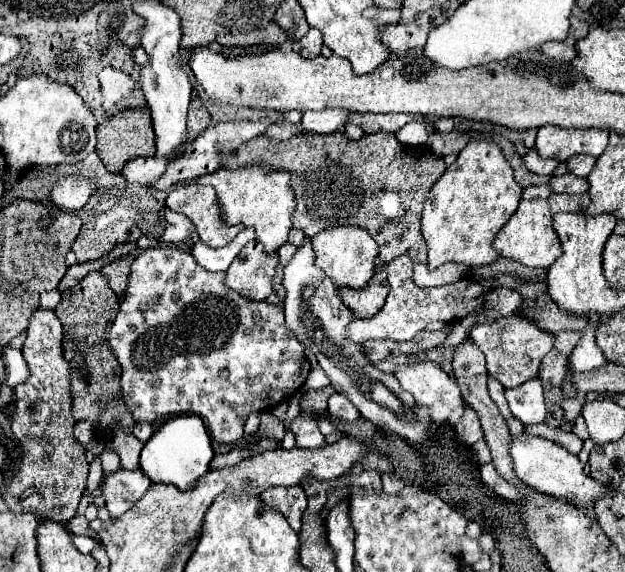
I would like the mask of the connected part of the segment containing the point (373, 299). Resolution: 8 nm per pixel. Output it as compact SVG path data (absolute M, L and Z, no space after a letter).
M380 267L376 269L376 273L372 275L372 279L364 289L342 287L340 297L352 309L354 317L362 319L364 313L378 313L382 309L388 291L390 291L390 285L386 281L386 269Z

